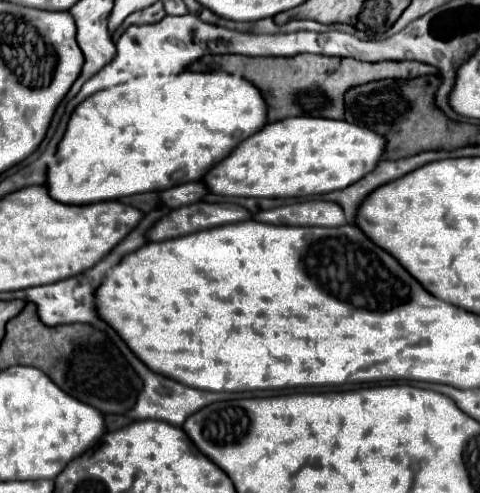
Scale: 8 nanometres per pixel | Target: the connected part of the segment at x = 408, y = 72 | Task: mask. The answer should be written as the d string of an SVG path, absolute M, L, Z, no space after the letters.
M205 55L197 63L189 67L191 71L227 71L237 73L257 85L269 105L267 119L287 119L287 115L315 115L325 119L343 119L345 111L345 99L343 95L349 91L349 87L363 85L367 81L379 81L379 79L415 79L423 75L437 73L435 67L419 61L381 61L381 63L365 63L355 59L343 59L343 57L327 57L327 55L295 55L295 57L243 57L243 55Z

